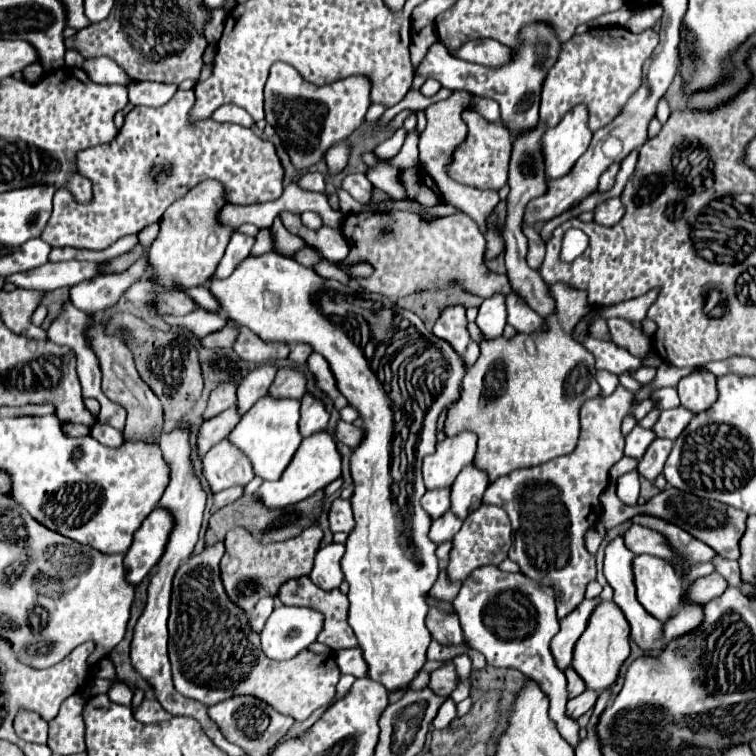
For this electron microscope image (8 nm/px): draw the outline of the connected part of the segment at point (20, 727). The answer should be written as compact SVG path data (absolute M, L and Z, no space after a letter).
M19 709L13 721L13 727L15 727L15 733L25 741L47 743L47 721L35 711Z

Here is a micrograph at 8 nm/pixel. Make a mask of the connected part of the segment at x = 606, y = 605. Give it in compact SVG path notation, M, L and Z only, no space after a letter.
M601 601L591 613L587 629L583 631L575 645L571 667L575 669L577 675L581 675L587 689L601 691L615 683L619 667L627 657L629 657L629 623L613 601Z

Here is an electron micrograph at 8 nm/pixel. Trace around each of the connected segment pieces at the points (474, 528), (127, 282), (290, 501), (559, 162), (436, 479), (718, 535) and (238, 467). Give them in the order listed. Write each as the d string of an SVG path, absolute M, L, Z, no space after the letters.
M481 505L473 511L465 521L461 531L453 539L453 549L449 553L449 563L445 567L447 577L451 581L465 581L475 569L483 565L499 565L507 559L507 551L511 547L511 523L507 513L495 505Z
M147 255L131 265L125 273L97 275L95 279L87 279L71 287L71 303L89 315L105 311L117 305L127 287L131 287L131 283L143 275L147 275Z
M321 431L321 433L315 433L307 439L303 439L303 443L299 445L299 451L295 451L295 459L291 459L291 467L287 467L287 471L281 475L279 481L275 481L275 483L265 481L259 487L261 491L257 493L257 499L265 507L271 507L271 509L289 507L289 505L295 505L295 503L315 495L321 489L325 489L339 475L341 475L341 455L335 447L335 439L329 433Z
M573 107L557 127L551 127L541 137L541 153L545 157L547 179L559 179L569 173L575 161L587 151L591 143L587 127L587 109Z
M459 433L457 437L445 437L437 443L437 451L423 461L423 479L427 489L451 487L463 467L475 457L477 437L473 433Z
M665 487L655 497L651 497L645 505L637 505L635 511L637 511L637 515L641 515L641 513L643 515L653 515L653 517L659 517L659 519L667 519L669 523L675 523L677 527L685 529L687 533L691 533L699 541L703 541L709 547L713 547L715 551L719 551L719 555L723 559L739 559L739 555L741 555L739 553L739 539L745 533L747 515L739 509L733 509L733 507L723 505L719 501L701 499L697 495L683 493L675 487Z
M223 439L203 457L203 477L211 491L217 493L235 485L247 485L255 475L249 459Z

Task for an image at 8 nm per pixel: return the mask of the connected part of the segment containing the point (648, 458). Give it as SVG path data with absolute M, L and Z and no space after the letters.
M655 439L647 453L643 455L643 459L639 461L639 469L643 477L647 477L649 481L655 481L655 477L663 471L663 465L667 461L667 455L671 453L671 447L673 447L673 441L671 439Z

